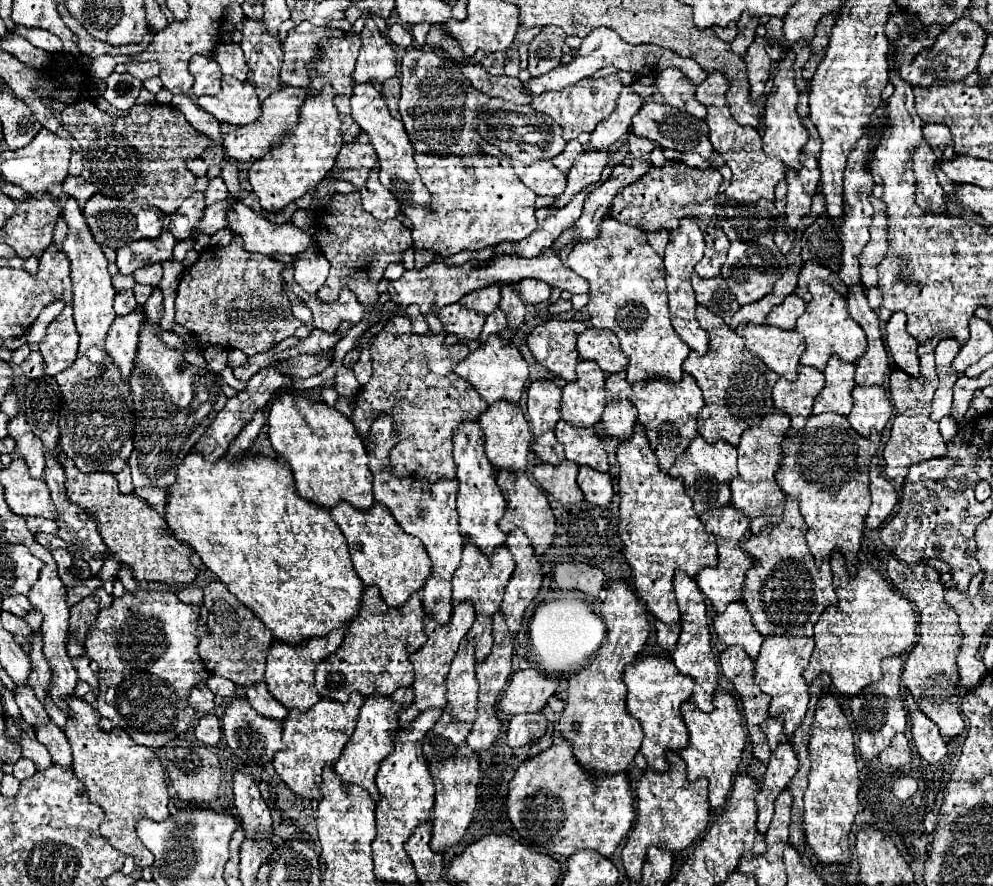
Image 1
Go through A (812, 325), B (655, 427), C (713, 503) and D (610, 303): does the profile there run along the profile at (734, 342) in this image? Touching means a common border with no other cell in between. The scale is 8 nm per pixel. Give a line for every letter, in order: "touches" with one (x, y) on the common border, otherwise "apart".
A: apart
B: touches (702, 398)
C: touches (716, 440)
D: touches (683, 362)

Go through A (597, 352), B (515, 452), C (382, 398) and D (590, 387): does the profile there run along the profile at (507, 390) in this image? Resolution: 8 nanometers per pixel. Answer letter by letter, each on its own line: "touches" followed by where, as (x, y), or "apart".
A: apart
B: touches (504, 399)
C: touches (468, 380)
D: apart

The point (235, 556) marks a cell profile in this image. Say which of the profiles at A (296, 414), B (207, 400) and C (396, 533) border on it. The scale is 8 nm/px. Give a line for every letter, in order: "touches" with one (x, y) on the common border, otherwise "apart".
A: touches (296, 488)
B: touches (177, 469)
C: touches (347, 547)

